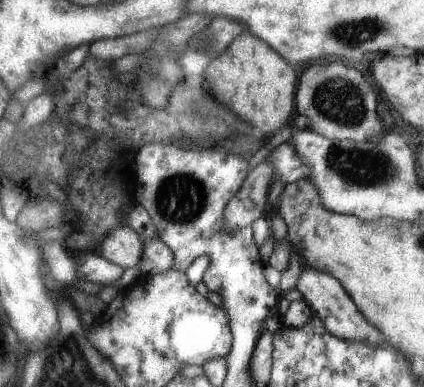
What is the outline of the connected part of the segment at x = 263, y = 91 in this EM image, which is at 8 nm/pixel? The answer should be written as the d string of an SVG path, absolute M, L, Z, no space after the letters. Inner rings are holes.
M246 30L240 33L222 53L212 58L206 80L212 94L250 124L250 134L257 139L266 140L274 130L292 116L294 94L298 76L287 59L282 58L264 39ZM212 74L212 84L210 84Z

